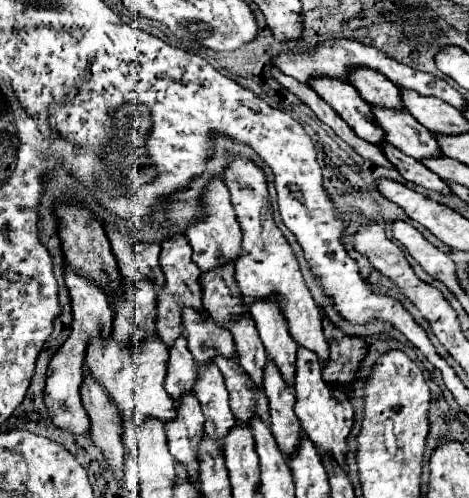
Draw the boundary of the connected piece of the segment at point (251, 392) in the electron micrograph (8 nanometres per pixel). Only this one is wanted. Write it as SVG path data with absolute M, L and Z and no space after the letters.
M217 354L213 358L213 362L219 366L219 370L225 378L225 386L229 392L229 406L231 406L235 418L241 422L249 422L249 418L253 414L257 414L263 418L265 424L269 424L265 392L253 384L249 374L245 374L245 370L241 370L239 362L235 358L225 358L221 354Z

